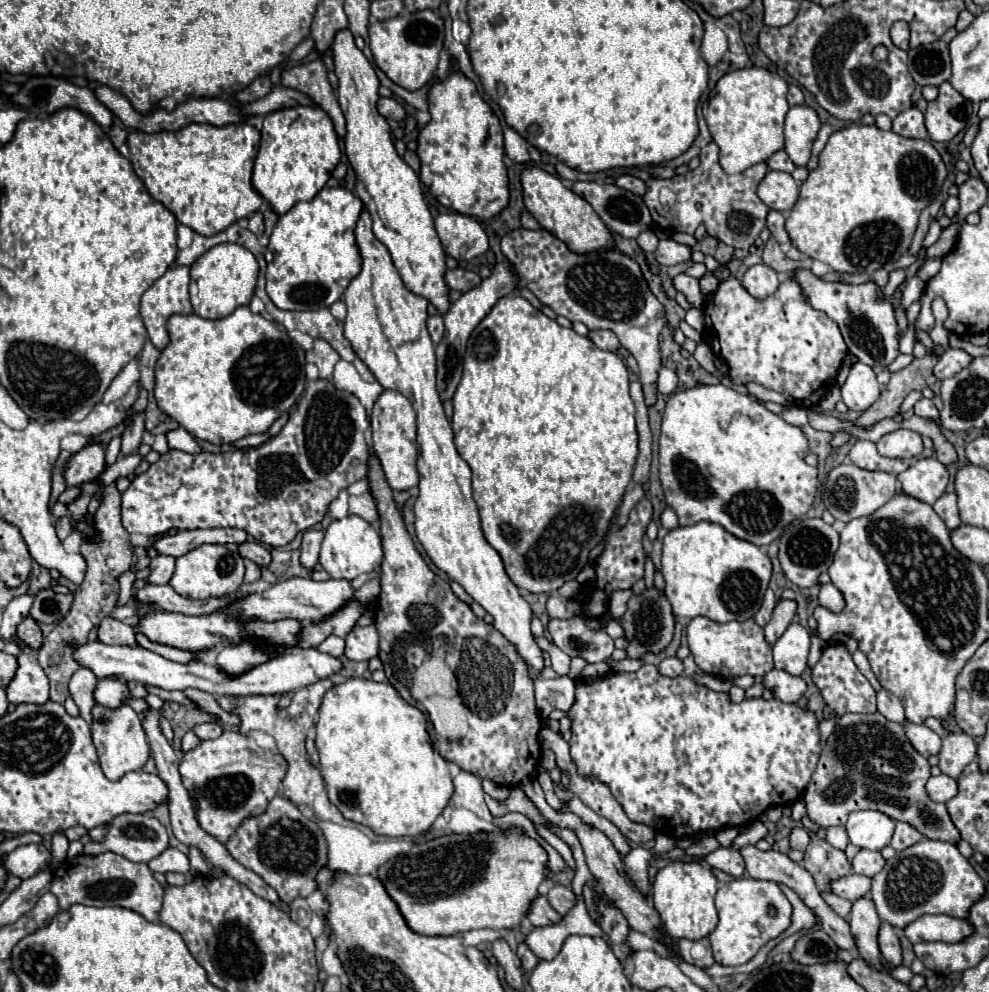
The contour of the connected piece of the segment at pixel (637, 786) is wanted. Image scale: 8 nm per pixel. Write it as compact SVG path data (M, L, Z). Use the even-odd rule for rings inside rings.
M643 665L637 673L609 673L591 685L579 681L577 683L577 697L575 697L575 703L569 711L569 717L573 721L573 725L571 725L573 737L569 741L571 757L577 765L579 775L593 775L595 779L607 783L611 793L621 803L621 807L625 809L629 819L633 819L637 823L653 825L657 831L671 835L671 837L677 837L677 839L679 837L693 837L699 831L713 833L713 831L719 831L719 829L729 827L729 825L733 825L733 827L749 825L755 821L755 817L759 817L763 811L767 811L773 805L791 805L791 803L799 801L803 797L803 791L805 791L809 779L811 779L811 773L817 767L817 759L821 753L817 719L811 711L801 709L801 707L791 705L791 703L783 703L775 697L769 701L765 701L761 697L759 699L745 699L743 703L735 705L729 701L727 693L715 693L707 687L695 685L685 675L679 675L675 679L661 677L657 673L657 667L653 667L653 665Z

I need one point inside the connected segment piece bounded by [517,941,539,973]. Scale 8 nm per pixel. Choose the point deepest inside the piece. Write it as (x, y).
(530, 960)

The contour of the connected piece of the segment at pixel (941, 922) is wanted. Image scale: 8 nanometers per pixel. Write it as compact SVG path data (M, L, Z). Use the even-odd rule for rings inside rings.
M923 915L915 923L905 927L905 935L911 943L919 941L943 941L959 943L973 933L973 925L965 919L955 919L949 915Z

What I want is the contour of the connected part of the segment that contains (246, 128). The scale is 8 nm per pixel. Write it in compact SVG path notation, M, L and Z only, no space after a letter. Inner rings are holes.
M247 121L225 127L191 123L179 131L159 131L151 135L131 131L127 137L131 165L151 197L173 211L179 223L199 235L215 235L237 219L251 217L259 211L263 197L251 185L259 141L261 133Z

